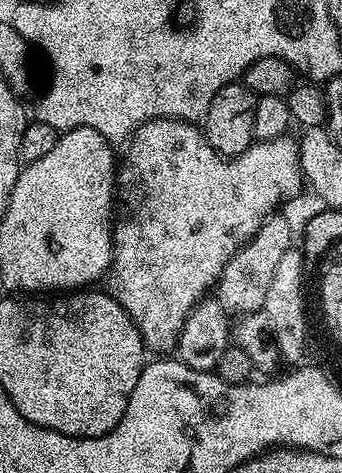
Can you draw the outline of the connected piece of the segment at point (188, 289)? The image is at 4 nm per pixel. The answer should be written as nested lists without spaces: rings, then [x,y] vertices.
[[[165,116],[161,120],[146,122],[132,137],[127,145],[128,153],[122,156],[116,174],[116,192],[118,193],[118,211],[114,216],[112,226],[112,265],[106,273],[106,288],[112,297],[120,303],[122,310],[130,314],[130,318],[138,326],[144,339],[145,349],[156,354],[168,354],[177,347],[177,340],[187,316],[196,308],[201,300],[205,299],[217,287],[222,270],[230,258],[239,250],[254,233],[264,225],[264,221],[277,211],[276,208],[283,200],[296,196],[300,187],[305,187],[304,171],[300,169],[300,145],[291,135],[285,134],[273,140],[256,140],[242,154],[234,157],[220,156],[210,146],[203,131],[195,123],[186,120],[171,120]]]

